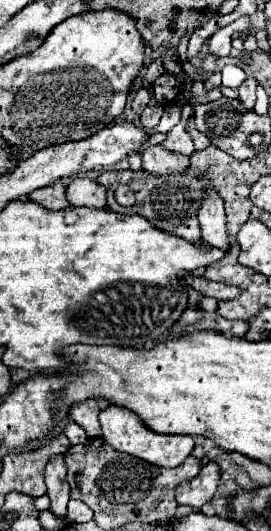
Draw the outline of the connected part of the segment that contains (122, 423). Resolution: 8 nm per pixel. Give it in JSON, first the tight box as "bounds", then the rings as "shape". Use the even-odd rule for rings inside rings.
{"bounds":[99,405,193,467],"shape":[[[109,405],[107,409],[103,409],[99,413],[99,423],[103,429],[103,439],[117,451],[125,451],[133,457],[139,457],[147,463],[159,465],[159,467],[177,467],[181,465],[189,453],[193,451],[193,437],[191,435],[163,435],[163,433],[155,433],[151,429],[145,427],[143,419],[139,415],[135,415],[133,411],[119,407],[119,405]]]}

